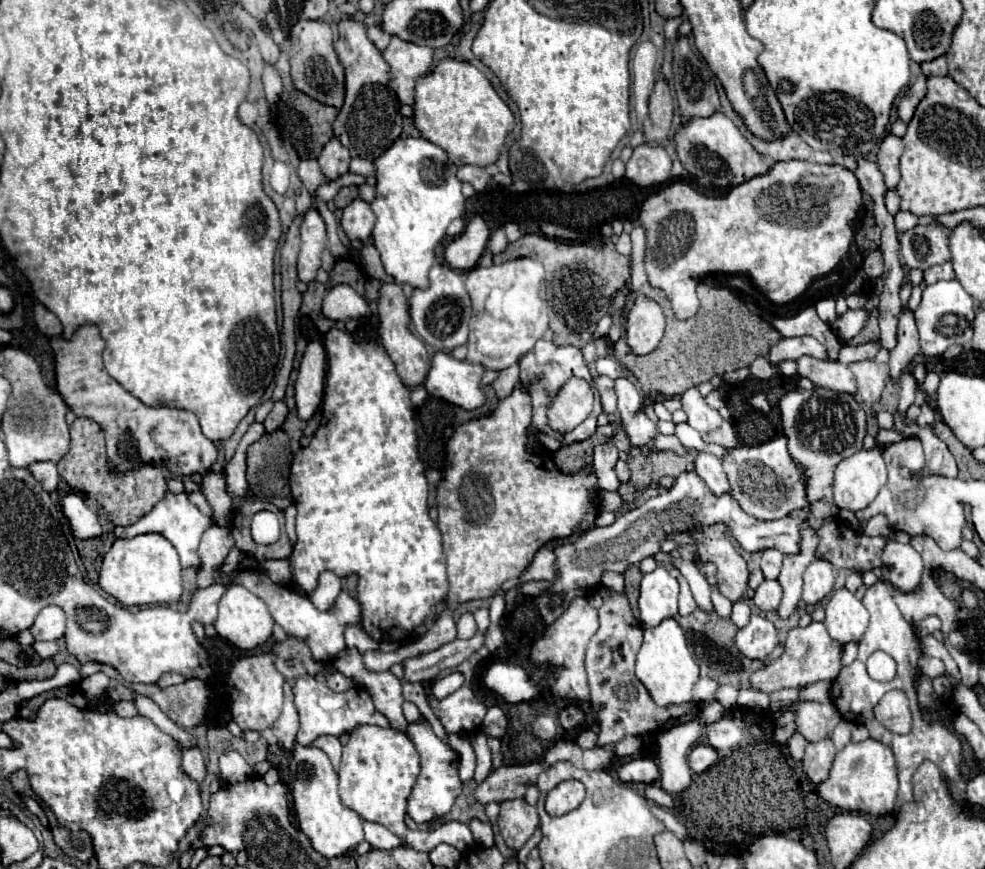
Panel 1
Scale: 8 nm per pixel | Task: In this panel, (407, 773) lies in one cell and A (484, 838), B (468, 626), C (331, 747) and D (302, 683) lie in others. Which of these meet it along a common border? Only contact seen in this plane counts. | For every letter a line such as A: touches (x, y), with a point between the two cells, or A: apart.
A: touches (471, 834)
B: apart
C: touches (340, 757)
D: touches (369, 723)

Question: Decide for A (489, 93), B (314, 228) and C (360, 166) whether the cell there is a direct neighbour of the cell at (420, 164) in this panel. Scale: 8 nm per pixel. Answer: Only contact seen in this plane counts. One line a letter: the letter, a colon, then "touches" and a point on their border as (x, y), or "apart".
A: touches (440, 147)
B: apart
C: touches (374, 166)

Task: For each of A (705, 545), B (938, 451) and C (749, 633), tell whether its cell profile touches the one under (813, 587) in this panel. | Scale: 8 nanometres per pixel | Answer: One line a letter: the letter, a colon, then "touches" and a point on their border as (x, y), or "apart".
A: apart
B: apart
C: apart

